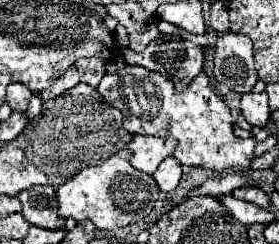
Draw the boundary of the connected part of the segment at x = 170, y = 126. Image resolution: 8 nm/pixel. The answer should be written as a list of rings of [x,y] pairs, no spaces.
[[[124,66],[114,74],[106,74],[98,86],[102,98],[124,114],[124,130],[132,134],[150,134],[168,138],[174,136],[178,146],[174,158],[184,166],[204,166],[216,172],[236,170],[248,172],[254,160],[256,140],[236,138],[232,132],[230,108],[210,86],[206,72],[200,72],[184,92],[174,90],[174,78],[146,70],[142,66]]]

